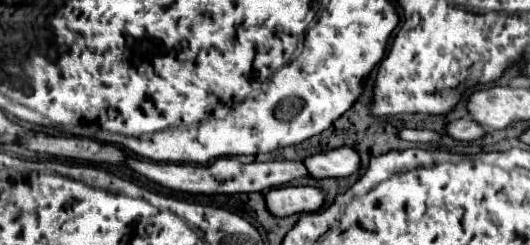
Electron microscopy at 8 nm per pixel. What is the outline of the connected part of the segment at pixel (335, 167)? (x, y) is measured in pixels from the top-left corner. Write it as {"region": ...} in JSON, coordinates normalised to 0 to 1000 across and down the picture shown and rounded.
{"region":[[[640,600],[617,624],[594,624],[572,649],[583,722],[617,731],[617,722],[658,722],[677,682],[677,633],[662,600]]]}

